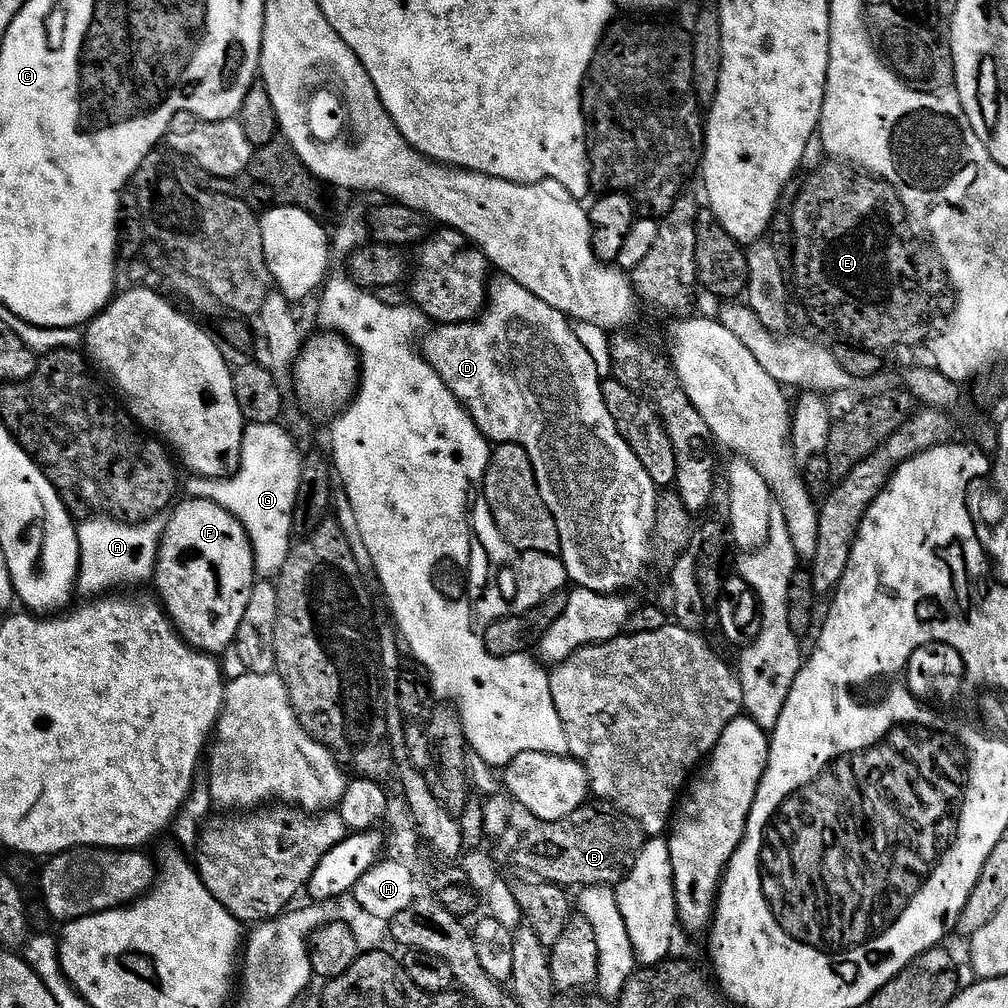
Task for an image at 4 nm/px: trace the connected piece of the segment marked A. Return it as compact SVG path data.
M105 516L83 519L77 525L80 556L77 591L85 596L100 596L121 589L120 586L151 581L166 525L167 521L160 516L137 522Z

